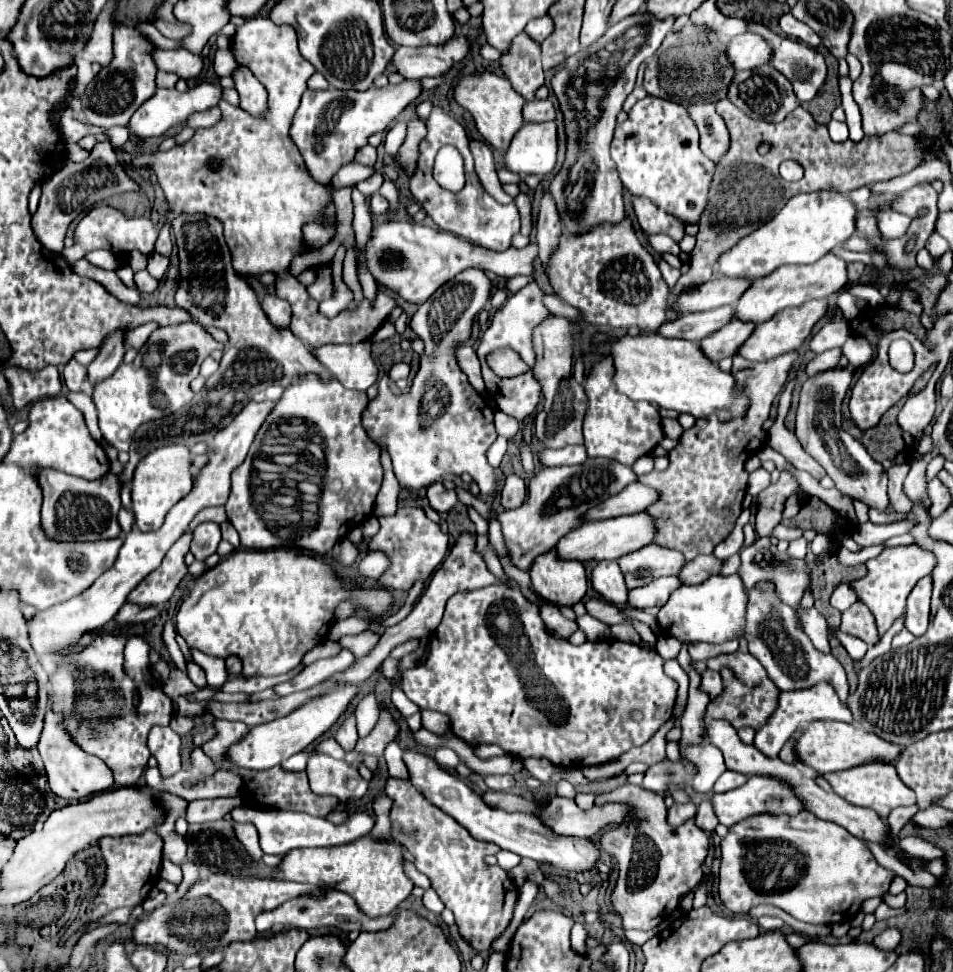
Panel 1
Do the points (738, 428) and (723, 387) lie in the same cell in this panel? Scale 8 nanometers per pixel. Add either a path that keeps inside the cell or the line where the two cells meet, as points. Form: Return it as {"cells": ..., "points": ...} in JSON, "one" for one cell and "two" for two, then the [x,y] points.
{"cells":"two","points":[[713,415],[716,415],[719,418],[719,421],[722,422],[729,422],[733,419],[744,417],[747,414],[748,408],[750,407],[750,402]]}

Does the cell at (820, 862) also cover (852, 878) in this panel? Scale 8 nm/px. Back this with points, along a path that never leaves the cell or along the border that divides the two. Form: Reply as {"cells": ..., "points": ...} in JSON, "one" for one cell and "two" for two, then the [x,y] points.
{"cells":"one","points":[[837,872]]}

